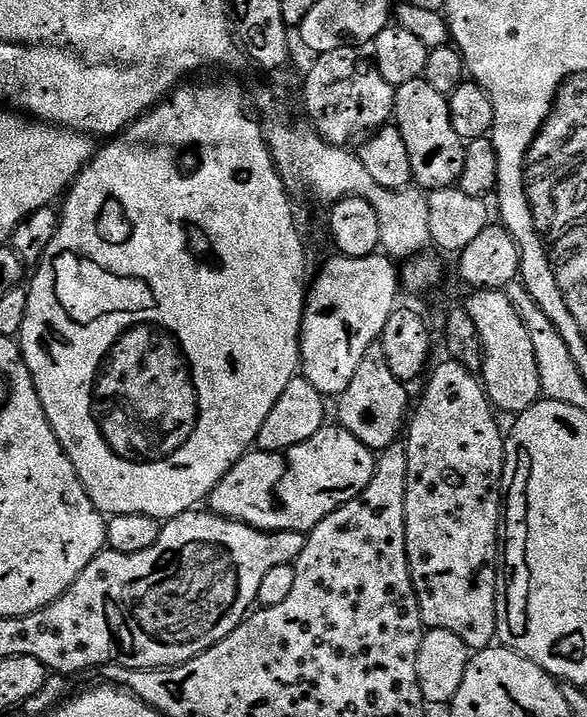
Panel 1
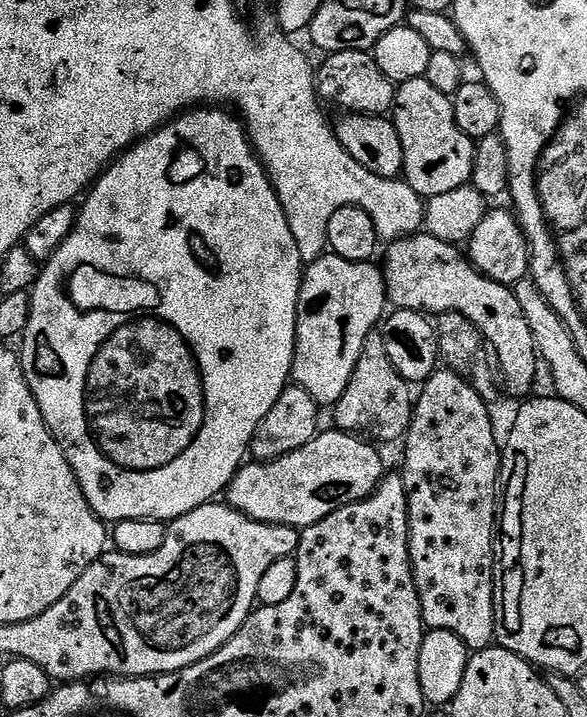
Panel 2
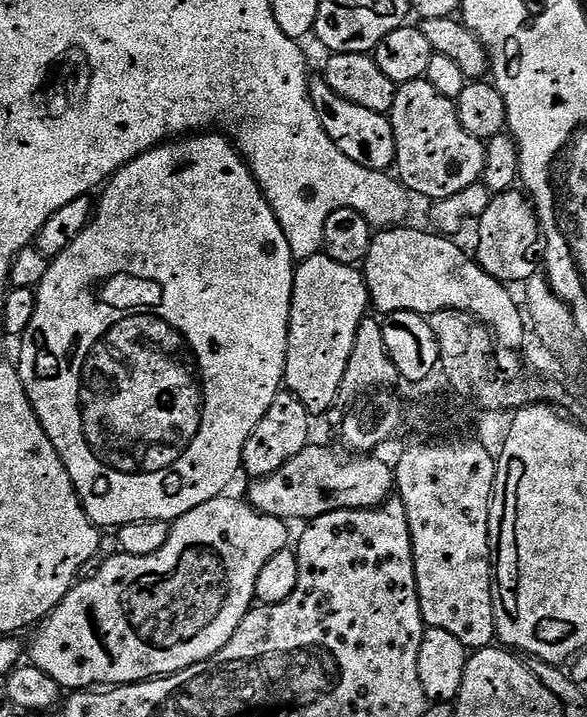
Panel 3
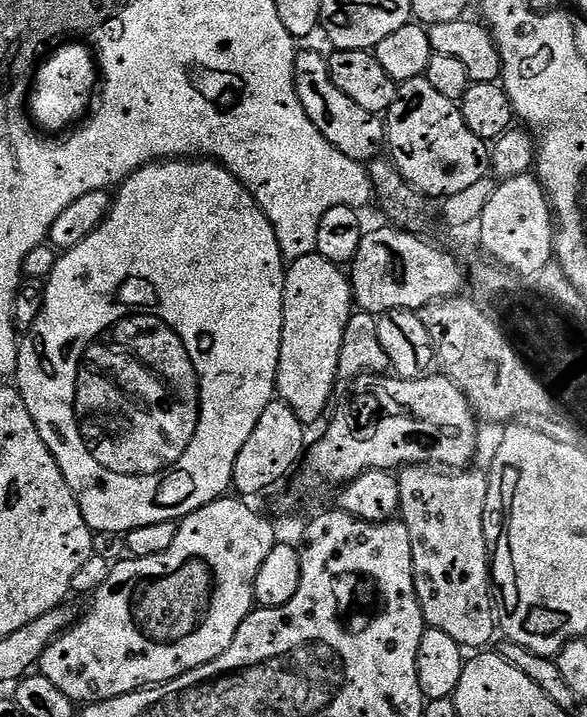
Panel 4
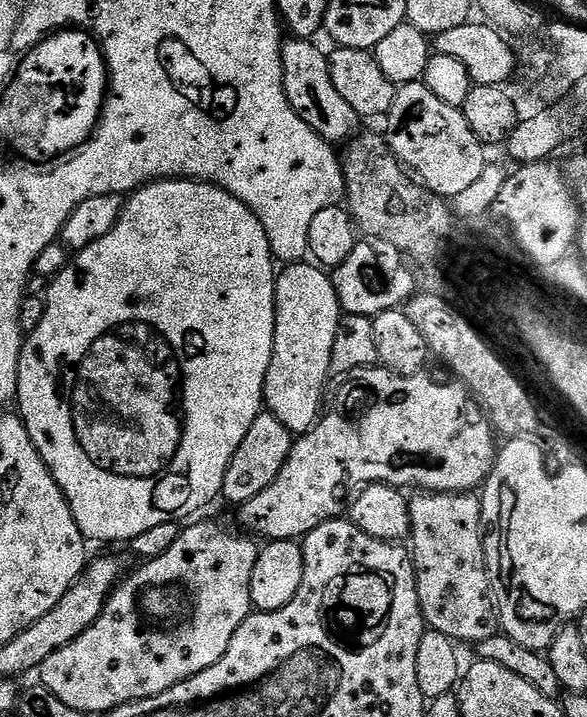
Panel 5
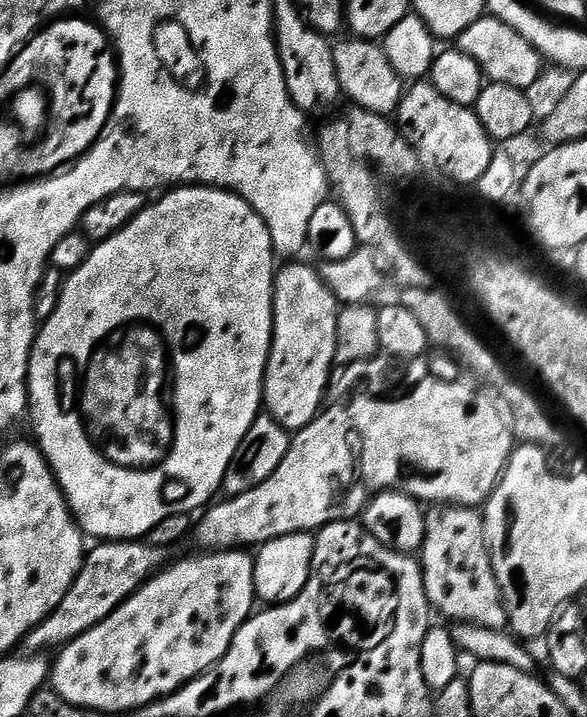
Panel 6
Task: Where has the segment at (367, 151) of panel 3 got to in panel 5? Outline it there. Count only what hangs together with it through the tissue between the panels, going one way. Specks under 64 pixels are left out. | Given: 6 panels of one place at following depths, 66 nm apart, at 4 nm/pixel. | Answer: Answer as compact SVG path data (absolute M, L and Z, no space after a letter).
M292 38L285 43L284 85L290 102L300 117L323 140L333 146L340 146L357 135L356 127L362 124L362 117L354 110L354 106L350 106L350 102L346 102L338 86L332 81L332 68L328 64L326 52L312 42L308 38Z

